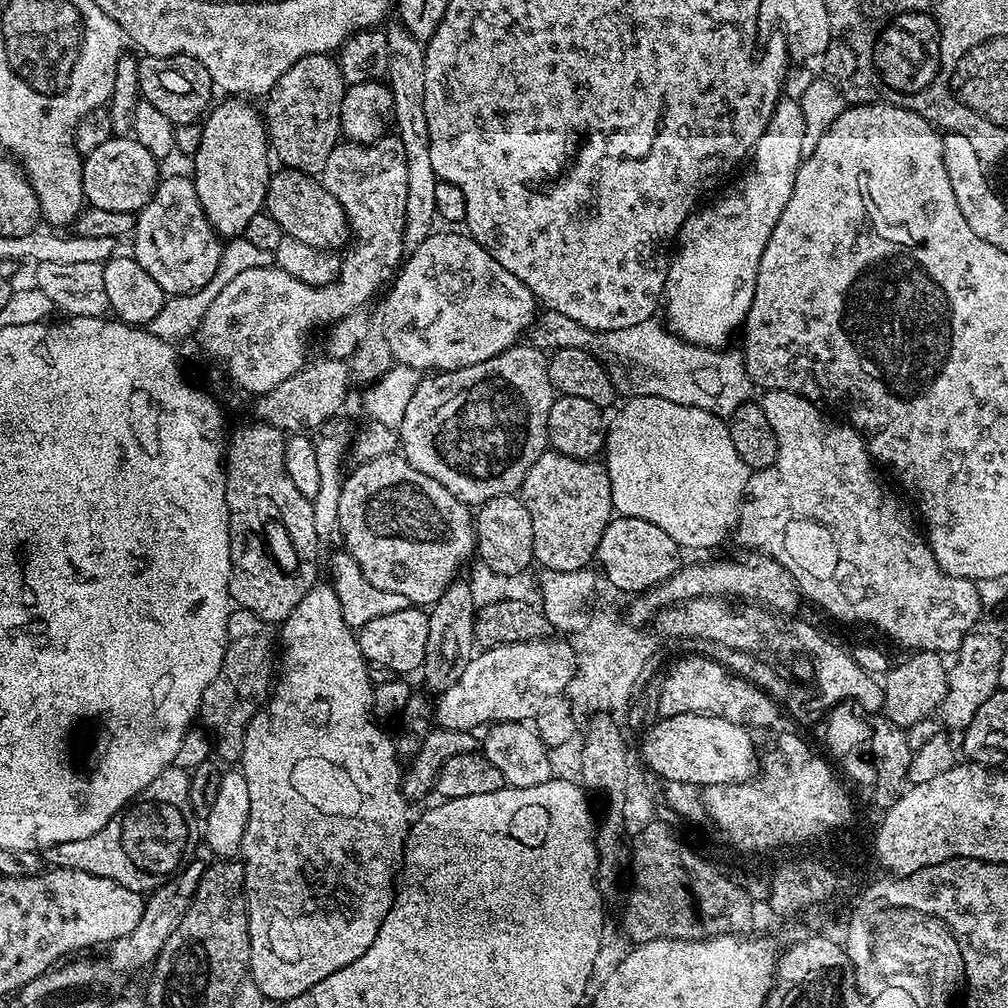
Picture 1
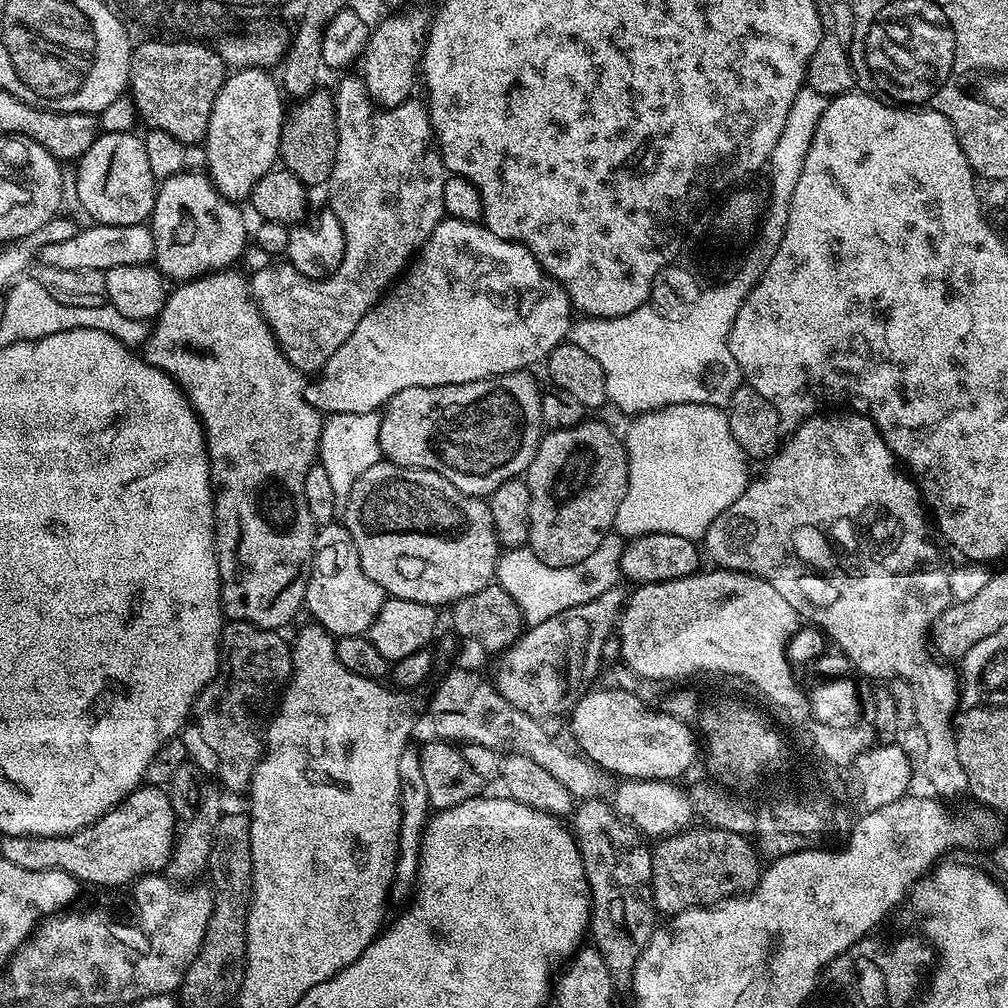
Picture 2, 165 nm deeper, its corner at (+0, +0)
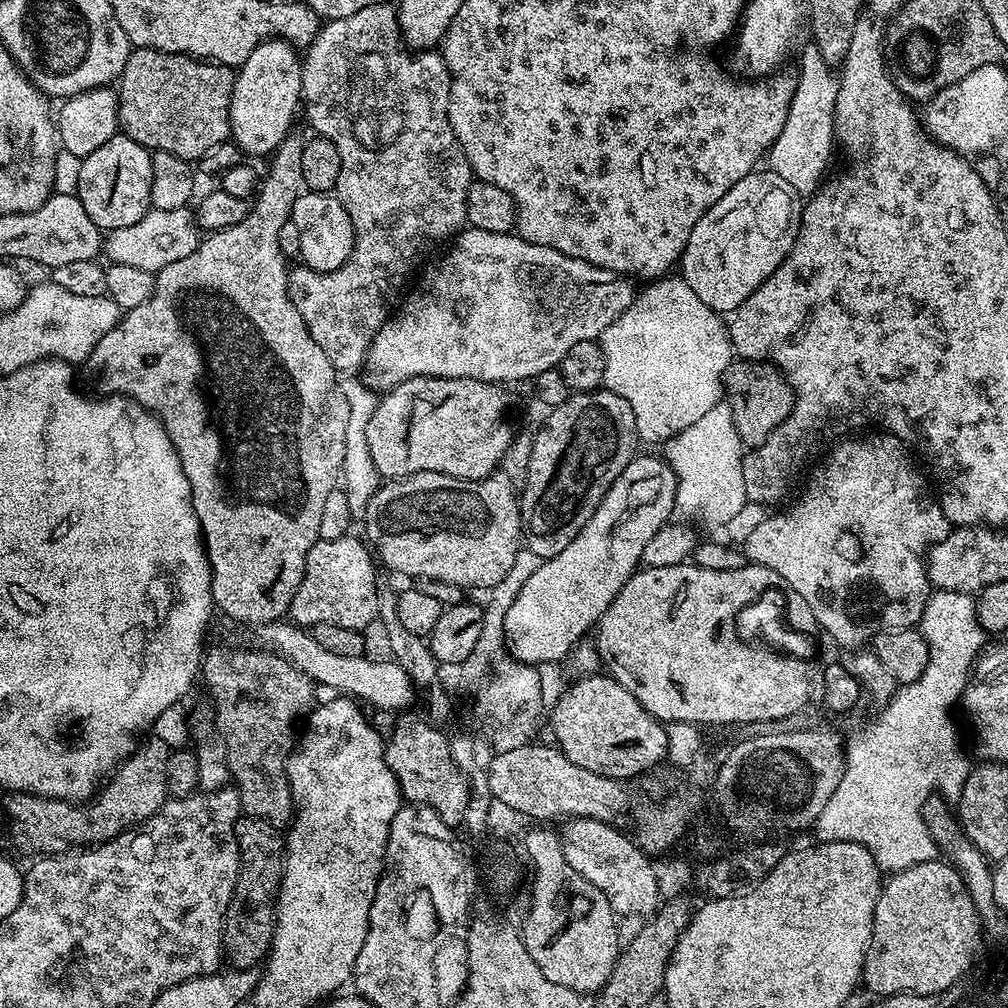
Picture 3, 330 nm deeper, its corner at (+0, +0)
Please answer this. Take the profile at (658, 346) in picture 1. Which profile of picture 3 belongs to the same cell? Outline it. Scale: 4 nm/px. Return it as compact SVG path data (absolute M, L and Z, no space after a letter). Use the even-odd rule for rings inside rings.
M660 278L649 283L645 287L648 289L641 296L639 293L633 299L631 306L618 318L614 318L614 322L610 322L610 326L606 326L606 330L598 338L598 343L606 362L603 387L609 392L618 394L618 398L626 398L626 402L630 402L630 406L634 410L636 435L643 443L645 440L648 444L662 443L661 445L663 445L665 442L671 442L679 432L686 430L686 426L694 426L694 422L698 422L698 418L704 417L713 406L721 403L724 396L724 372L734 359L732 339L728 336L728 329L721 313L714 311L710 306L706 306L706 302L702 302L702 298L698 298L698 294L694 294L694 290L690 290L687 280L683 278L677 278L677 280L668 279L672 278Z

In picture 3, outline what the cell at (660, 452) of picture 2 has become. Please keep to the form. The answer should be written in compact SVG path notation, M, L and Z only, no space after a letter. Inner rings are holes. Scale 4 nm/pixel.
M727 402L713 406L704 417L698 418L694 426L686 426L667 445L666 459L671 468L676 469L676 512L684 516L697 516L704 524L716 528L719 524L728 524L749 503L746 494L746 482L742 482L742 462L746 451L745 445L738 438L734 426L734 414L730 414Z

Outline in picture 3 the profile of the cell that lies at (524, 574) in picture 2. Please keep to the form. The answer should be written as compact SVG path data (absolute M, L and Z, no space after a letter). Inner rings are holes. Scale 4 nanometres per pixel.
M522 548L518 554L515 555L514 563L510 568L506 577L502 578L501 582L496 583L491 589L489 589L488 596L490 596L490 600L488 604L486 603L484 608L484 616L483 616L483 624L481 635L478 638L477 645L474 646L473 653L466 658L466 662L460 665L460 672L462 672L462 676L466 683L472 684L476 687L476 710L480 717L486 718L490 720L490 742L493 746L492 750L495 753L504 752L508 750L515 750L516 748L522 747L522 745L526 745L531 743L537 736L535 736L538 726L540 724L540 720L542 718L542 714L546 712L546 704L544 708L544 692L542 690L542 678L539 674L541 672L535 665L524 664L520 660L517 660L511 653L508 653L507 647L507 636L505 634L505 614L508 610L510 610L510 606L514 604L515 598L517 598L518 594L521 592L521 586L524 584L525 580L530 578L534 570L538 568L538 566L542 563L540 556L534 554L533 551L528 550L527 548Z

